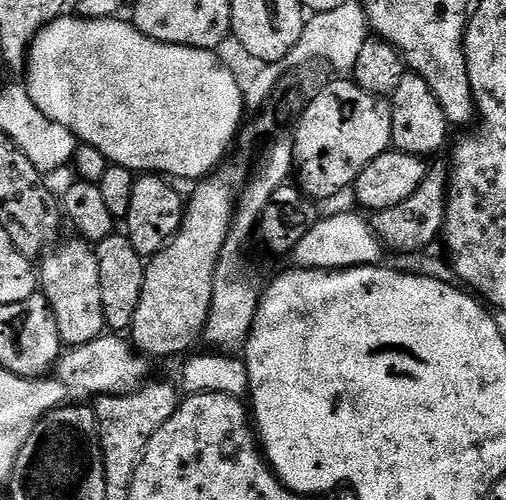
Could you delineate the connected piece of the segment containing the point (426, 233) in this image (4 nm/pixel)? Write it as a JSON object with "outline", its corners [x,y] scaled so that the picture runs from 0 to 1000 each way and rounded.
{"outline":[[[862,318],[846,334],[844,354],[800,396],[800,404],[785,404],[785,412],[769,412],[769,420],[731,426],[733,464],[743,472],[767,506],[781,504],[783,514],[816,512],[846,502],[852,486],[870,478],[875,462],[875,438],[883,418],[883,364],[887,328],[881,318]]]}

